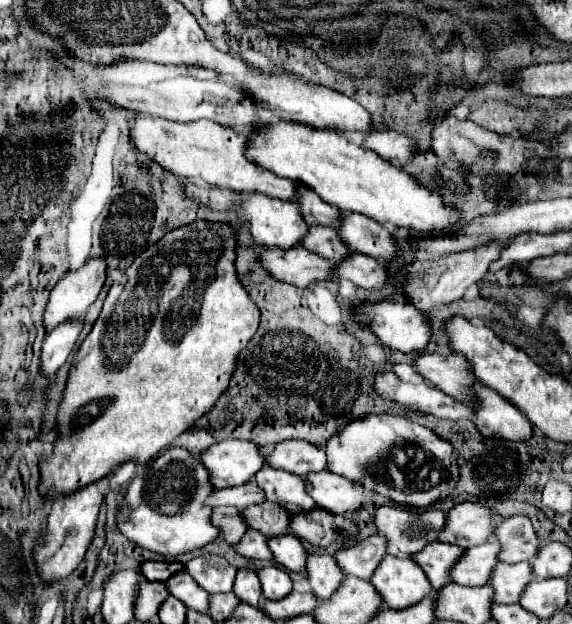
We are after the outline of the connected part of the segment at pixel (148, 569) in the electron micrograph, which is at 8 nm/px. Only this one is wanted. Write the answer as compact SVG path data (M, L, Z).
M147 561L141 565L141 573L149 579L149 581L167 581L171 575L175 575L175 571L185 571L183 563L157 563L157 561Z

